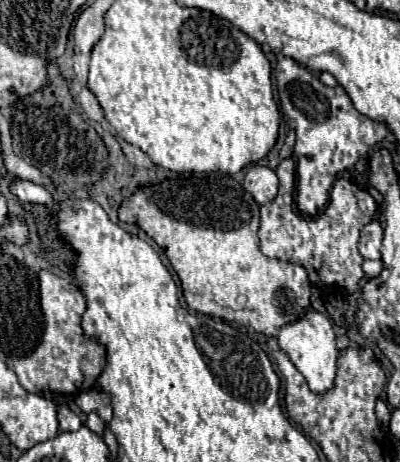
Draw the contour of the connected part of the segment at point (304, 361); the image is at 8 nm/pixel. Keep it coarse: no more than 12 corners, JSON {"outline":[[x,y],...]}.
{"outline":[[310,311],[282,327],[278,345],[312,393],[334,387],[336,335]]}

